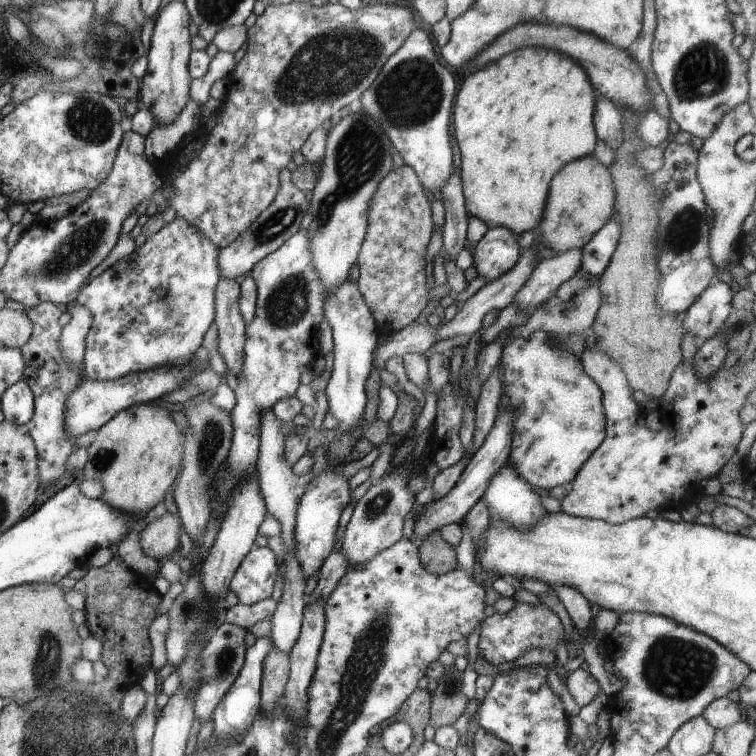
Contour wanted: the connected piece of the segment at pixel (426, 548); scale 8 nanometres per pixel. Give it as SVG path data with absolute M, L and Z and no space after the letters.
M433 531L421 538L417 548L421 566L427 572L445 574L457 568L454 547L447 544L439 532Z

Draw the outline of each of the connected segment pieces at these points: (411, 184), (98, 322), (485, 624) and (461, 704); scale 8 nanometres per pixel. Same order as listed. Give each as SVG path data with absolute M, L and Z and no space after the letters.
M407 165L395 168L377 184L367 206L367 228L361 241L356 262L359 276L356 281L361 298L371 311L376 322L378 336L388 337L411 324L428 302L425 288L425 247L433 230L429 203L414 170Z
M176 216L129 255L119 259L91 279L78 292L73 304L87 306L91 326L85 335L82 378L92 381L117 380L134 372L163 366L187 364L201 348L203 334L214 317L214 292L218 280L217 251L187 220Z
M516 601L515 606L505 613L494 613L479 623L477 652L491 665L511 662L530 648L554 652L557 642L566 639L565 630L559 618L549 607Z
M453 664L443 668L443 674L436 681L436 688L431 694L429 722L434 729L453 724L465 708L467 708L466 738L471 740L479 728L470 724L475 712L476 700L468 701L461 693L458 680L463 672L457 670Z

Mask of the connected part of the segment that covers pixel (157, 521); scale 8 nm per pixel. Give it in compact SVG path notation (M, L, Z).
M163 512L139 530L139 546L147 558L163 562L180 549L181 521L178 514Z

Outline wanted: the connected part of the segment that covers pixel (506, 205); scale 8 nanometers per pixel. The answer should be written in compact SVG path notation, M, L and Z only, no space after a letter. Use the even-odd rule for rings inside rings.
M528 48L507 53L498 61L474 70L461 82L452 108L453 138L460 152L459 175L466 213L475 216L487 228L503 227L513 234L533 230L547 200L547 182L564 164L594 151L593 124L595 92L587 74L575 60L561 52Z

